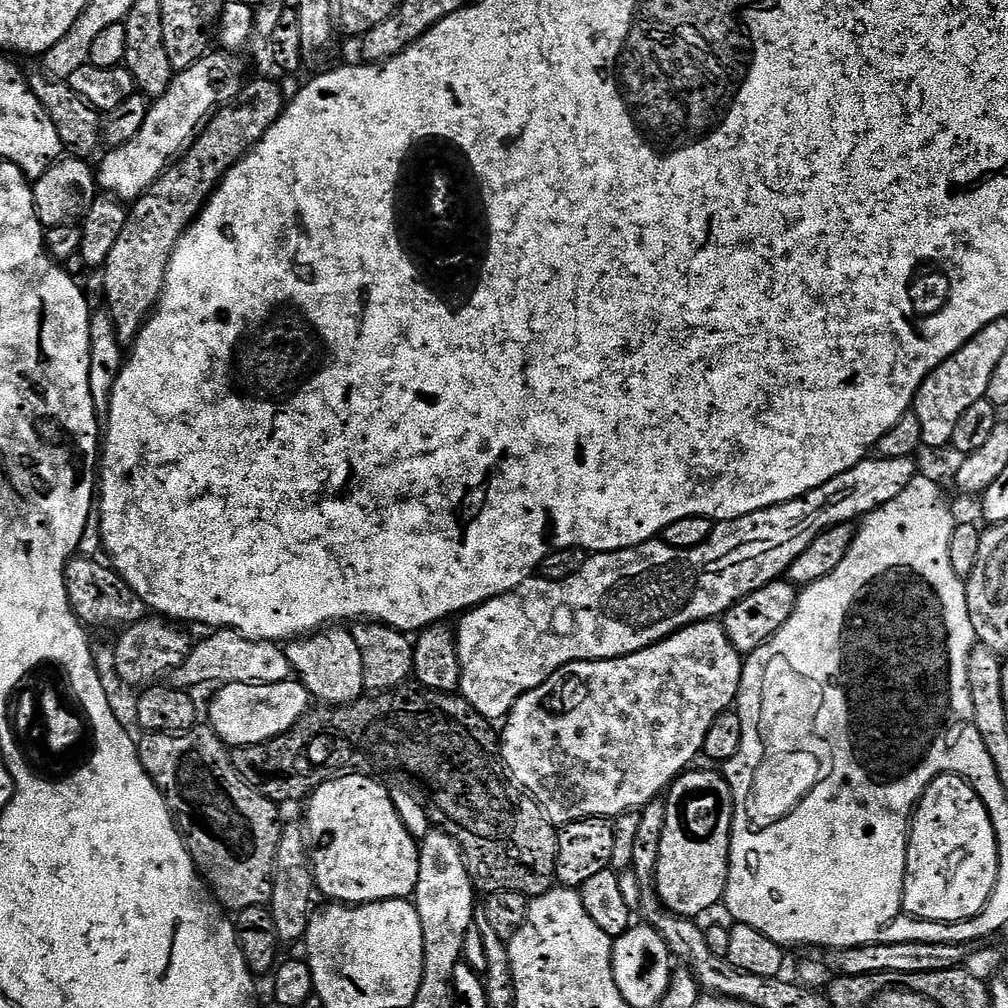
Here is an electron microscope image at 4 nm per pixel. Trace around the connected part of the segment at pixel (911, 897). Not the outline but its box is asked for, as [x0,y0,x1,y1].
[903,772,1002,925]

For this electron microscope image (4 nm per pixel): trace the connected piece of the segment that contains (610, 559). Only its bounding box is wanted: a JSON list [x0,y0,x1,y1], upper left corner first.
[455,456,918,722]

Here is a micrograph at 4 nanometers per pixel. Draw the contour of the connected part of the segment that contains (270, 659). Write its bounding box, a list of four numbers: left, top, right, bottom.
[170,630,293,689]

